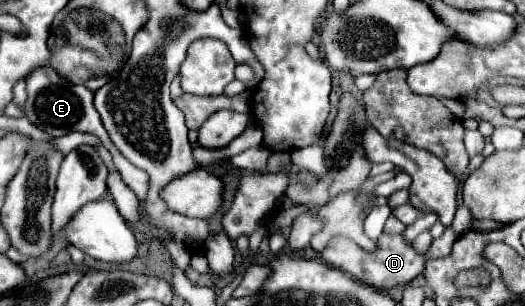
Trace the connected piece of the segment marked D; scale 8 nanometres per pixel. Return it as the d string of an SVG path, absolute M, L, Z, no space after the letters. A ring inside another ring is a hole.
M382 234L378 240L378 248L374 252L364 252L362 248L354 246L354 242L348 238L332 238L322 252L322 260L338 270L348 272L356 280L362 280L370 286L378 286L380 290L384 290L384 288L408 284L410 280L414 280L418 274L422 274L424 264L426 264L426 260L430 260L430 256L428 256L428 252L424 252L424 254L416 252L410 244L404 242L402 236Z

